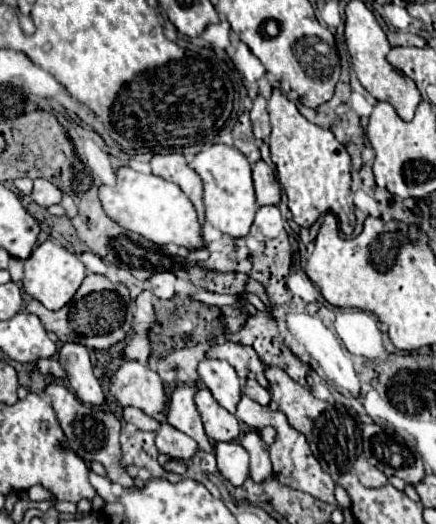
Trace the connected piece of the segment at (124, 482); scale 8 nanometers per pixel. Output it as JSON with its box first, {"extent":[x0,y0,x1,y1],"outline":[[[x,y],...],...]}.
{"extent":[45,384,133,488],"outline":[[[49,384],[45,388],[47,398],[57,414],[57,420],[67,436],[67,448],[73,450],[77,456],[81,456],[85,462],[101,462],[107,470],[107,478],[111,482],[117,482],[125,488],[133,488],[133,478],[121,468],[121,446],[119,446],[119,420],[111,412],[103,412],[95,406],[87,406],[77,396],[59,384]]]}

